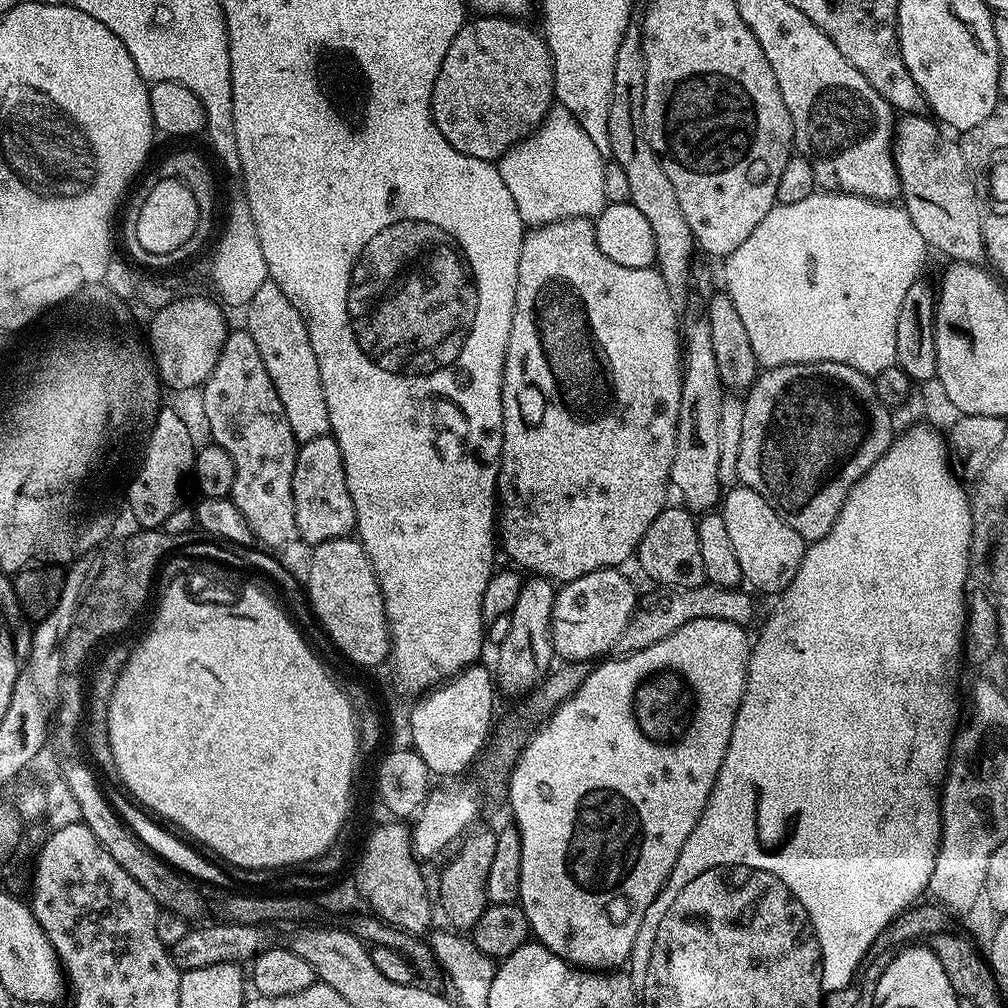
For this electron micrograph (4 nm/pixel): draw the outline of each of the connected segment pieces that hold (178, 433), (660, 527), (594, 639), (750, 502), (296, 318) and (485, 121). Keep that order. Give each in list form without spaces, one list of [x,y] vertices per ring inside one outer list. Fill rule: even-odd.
[[[168,406],[161,407],[156,414],[156,421],[152,424],[150,437],[146,442],[146,452],[144,466],[140,470],[140,481],[136,484],[136,489],[132,492],[132,516],[137,520],[139,527],[144,530],[160,530],[165,527],[164,523],[175,514],[180,508],[180,503],[184,500],[184,487],[189,487],[194,476],[196,467],[196,454],[198,444],[192,441],[192,432],[188,429],[188,424]]]
[[[666,506],[640,539],[634,556],[640,568],[653,580],[653,585],[664,588],[697,588],[705,583],[702,550],[698,546],[697,517],[683,506]]]
[[[620,568],[594,570],[557,591],[552,611],[552,650],[561,661],[595,661],[619,645],[638,607],[638,591],[622,573]]]
[[[743,486],[729,487],[723,493],[722,515],[745,581],[760,592],[779,594],[788,588],[790,582],[794,582],[794,574],[798,574],[798,566],[804,557],[806,542],[803,538],[782,522],[774,506],[770,506],[762,494]]]
[[[269,279],[250,298],[246,313],[246,330],[250,338],[254,338],[254,346],[258,346],[258,354],[270,374],[270,382],[274,382],[274,390],[278,390],[278,398],[286,410],[286,422],[290,422],[294,438],[305,444],[329,435],[330,414],[326,410],[322,374],[318,370],[318,358],[314,358],[314,349],[310,347],[302,314],[294,310],[290,298],[286,298],[286,294],[282,294],[276,283]]]
[[[483,14],[472,19],[454,34],[454,42],[450,42],[446,58],[442,58],[438,78],[434,78],[432,117],[442,138],[446,138],[454,150],[462,150],[462,154],[470,158],[496,162],[513,144],[532,135],[553,107],[556,91],[552,55],[543,35],[537,29],[535,32],[527,28],[519,19]]]

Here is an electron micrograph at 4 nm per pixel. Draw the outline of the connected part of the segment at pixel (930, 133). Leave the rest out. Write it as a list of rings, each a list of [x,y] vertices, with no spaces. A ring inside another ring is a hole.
[[[904,114],[895,121],[892,157],[900,175],[902,206],[908,211],[912,223],[933,251],[938,250],[948,256],[947,259],[957,263],[981,265],[987,257],[987,252],[981,232],[983,215],[976,194],[976,184],[966,166],[966,158],[959,143],[955,139],[947,140],[940,131],[942,131],[941,125],[924,114]]]

